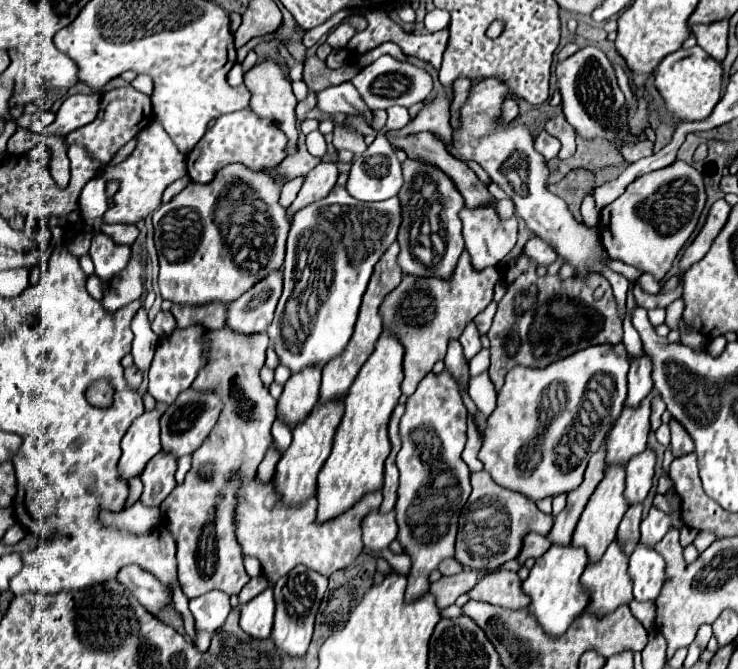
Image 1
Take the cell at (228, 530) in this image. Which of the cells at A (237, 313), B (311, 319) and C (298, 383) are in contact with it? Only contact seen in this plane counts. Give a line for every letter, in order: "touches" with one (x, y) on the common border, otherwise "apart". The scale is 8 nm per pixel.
A: touches (244, 332)
B: touches (268, 338)
C: touches (276, 409)

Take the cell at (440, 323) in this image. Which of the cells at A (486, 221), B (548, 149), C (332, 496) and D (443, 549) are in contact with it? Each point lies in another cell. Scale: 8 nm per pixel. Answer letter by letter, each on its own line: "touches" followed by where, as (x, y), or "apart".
A: touches (474, 264)
B: apart
C: touches (402, 356)
D: touches (419, 383)

